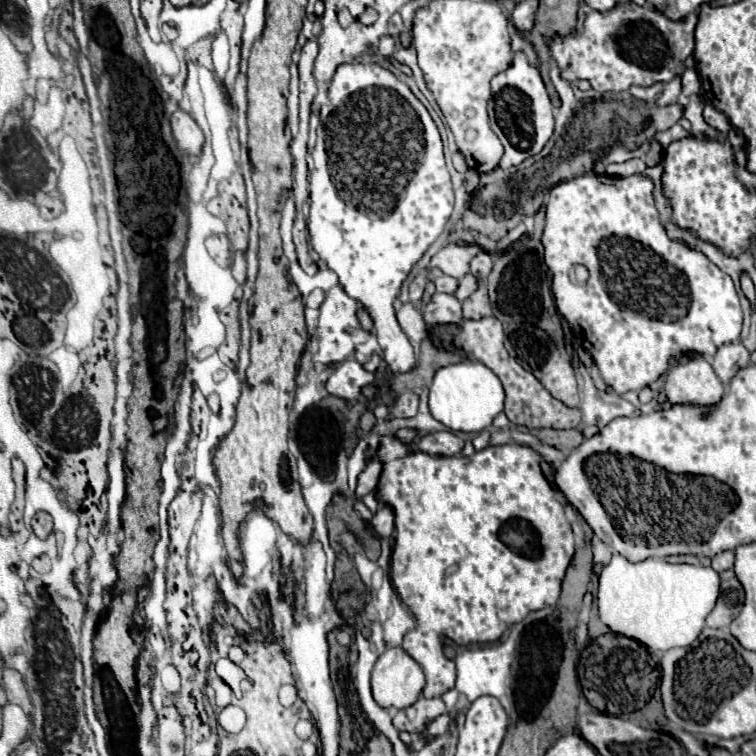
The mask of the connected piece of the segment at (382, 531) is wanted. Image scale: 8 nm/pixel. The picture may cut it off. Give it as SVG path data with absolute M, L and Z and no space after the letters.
M379 506L379 512L373 516L371 526L373 526L377 538L389 538L393 534L393 528L395 528L393 510L389 506Z

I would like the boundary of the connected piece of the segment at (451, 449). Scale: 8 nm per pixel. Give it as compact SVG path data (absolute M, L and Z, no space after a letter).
M433 432L425 434L417 448L431 456L453 456L463 450L463 440L457 438L453 432Z

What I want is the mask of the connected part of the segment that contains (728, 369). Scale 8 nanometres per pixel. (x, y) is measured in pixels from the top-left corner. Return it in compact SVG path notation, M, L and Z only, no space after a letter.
M741 342L723 344L709 362L711 366L715 364L715 374L719 376L719 380L727 384L739 368L749 364L749 350Z

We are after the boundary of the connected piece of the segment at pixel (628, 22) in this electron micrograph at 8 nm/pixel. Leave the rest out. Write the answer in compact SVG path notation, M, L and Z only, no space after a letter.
M619 2L609 12L589 10L583 32L571 32L569 36L555 34L547 46L549 56L553 62L557 62L563 80L589 80L591 88L597 92L623 92L633 84L665 84L679 76L685 70L683 62L693 54L695 24L697 14L689 14L675 22L663 16L659 10Z

